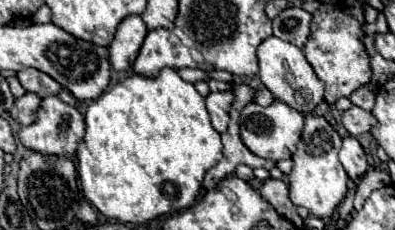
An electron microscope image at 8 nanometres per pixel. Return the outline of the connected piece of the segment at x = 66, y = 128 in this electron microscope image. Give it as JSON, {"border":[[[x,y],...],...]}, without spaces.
{"border":[[[46,97],[46,99],[42,99],[42,105],[36,113],[36,121],[30,127],[22,127],[18,137],[20,137],[22,145],[30,151],[38,151],[42,155],[58,155],[58,157],[74,159],[76,149],[84,137],[84,129],[86,129],[84,117],[80,115],[80,111],[76,107],[66,105],[58,97]]]}

